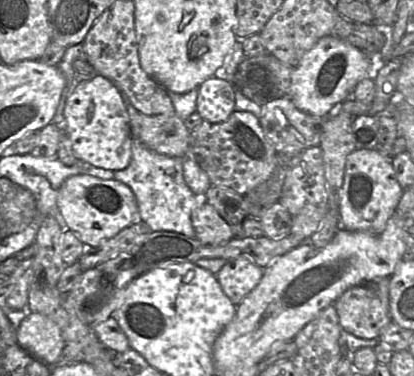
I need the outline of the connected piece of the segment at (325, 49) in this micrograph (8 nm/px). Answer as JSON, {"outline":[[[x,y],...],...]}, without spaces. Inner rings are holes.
{"outline":[[[333,36],[320,38],[292,70],[288,97],[298,109],[308,114],[327,115],[337,103],[352,95],[361,80],[376,78],[378,70],[370,64],[369,54]]]}

